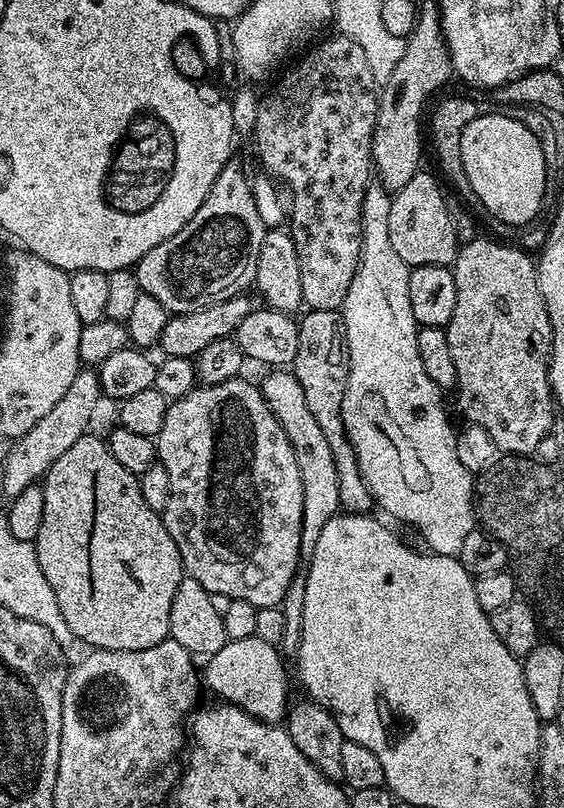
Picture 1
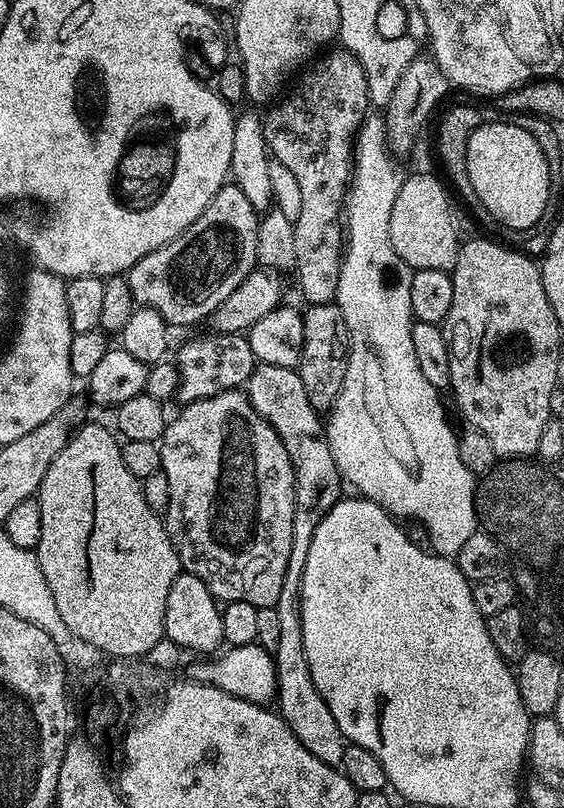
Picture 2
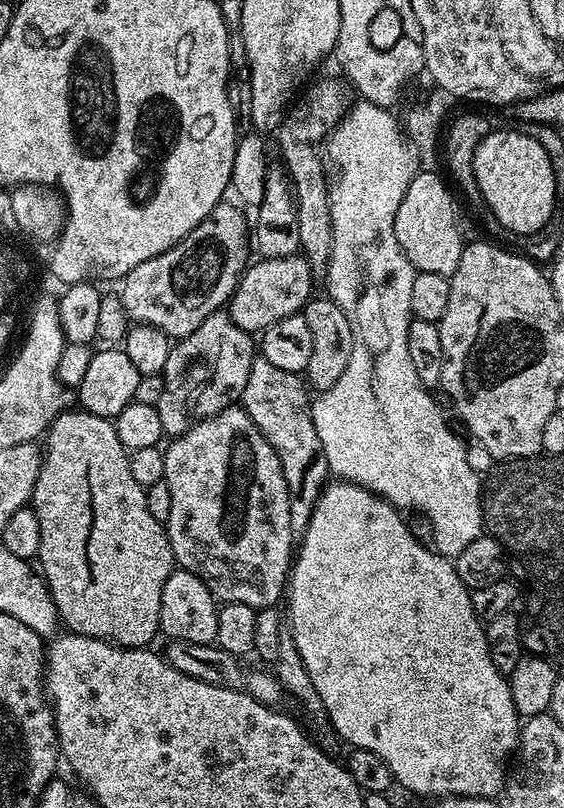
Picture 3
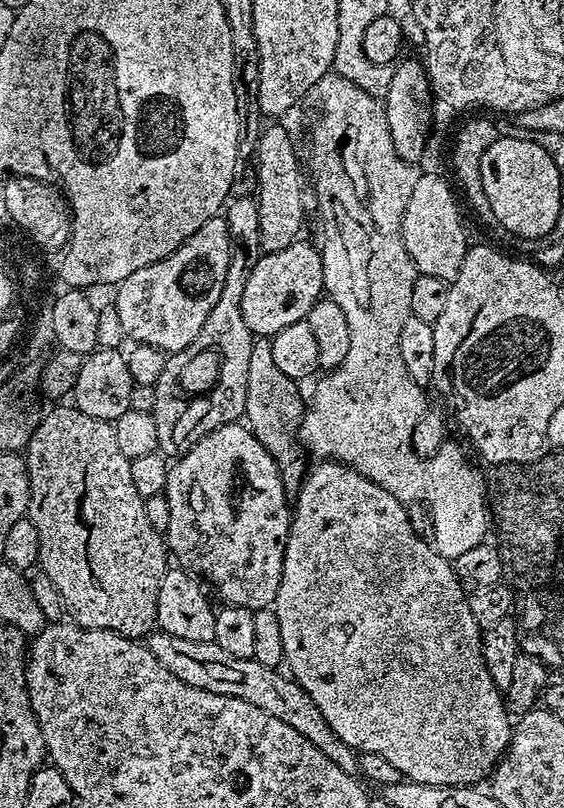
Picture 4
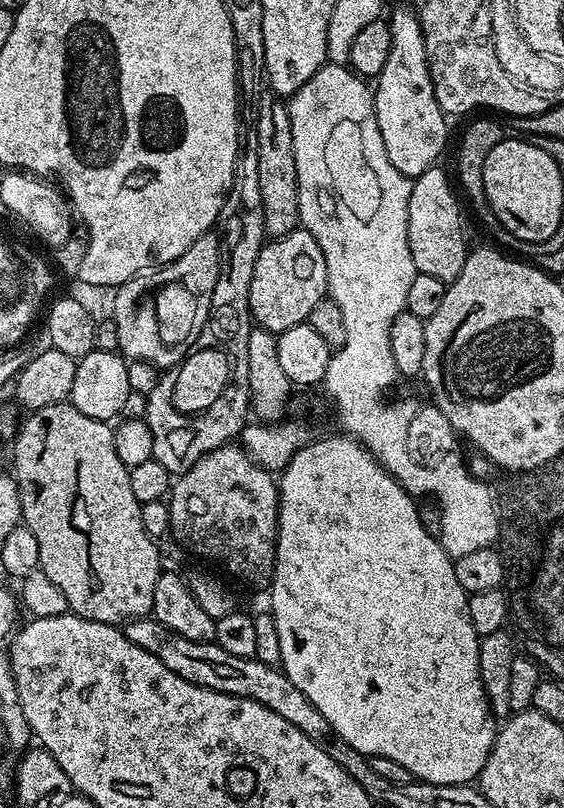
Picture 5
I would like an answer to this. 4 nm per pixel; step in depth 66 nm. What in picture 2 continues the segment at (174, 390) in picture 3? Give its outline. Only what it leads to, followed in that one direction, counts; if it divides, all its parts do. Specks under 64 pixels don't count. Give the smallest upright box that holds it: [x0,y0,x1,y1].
[179,331,258,401]

